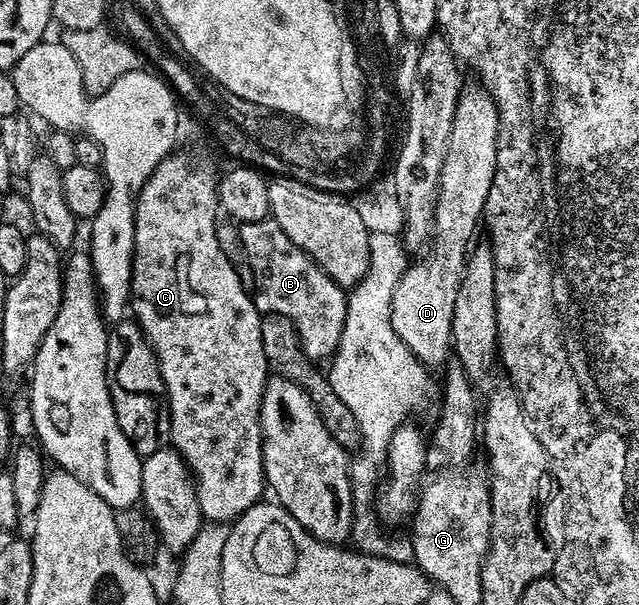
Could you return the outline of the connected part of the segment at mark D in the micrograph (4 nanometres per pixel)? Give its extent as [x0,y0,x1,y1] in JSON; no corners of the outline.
[391,87,499,369]

